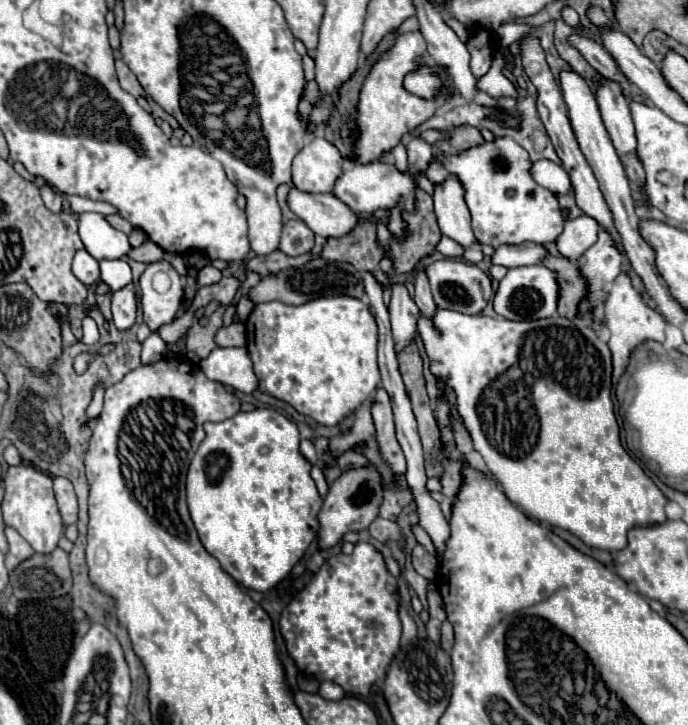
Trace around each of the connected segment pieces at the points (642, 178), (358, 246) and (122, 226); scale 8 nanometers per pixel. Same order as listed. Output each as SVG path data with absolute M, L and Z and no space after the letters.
M610 80L602 82L600 90L596 92L596 100L600 106L602 122L616 148L620 162L624 164L630 186L634 188L636 196L646 202L646 198L642 198L642 194L638 194L638 186L642 186L642 182L646 182L646 172L642 170L642 162L638 162L638 154L634 154L636 136L634 136L630 106L628 106L626 98L622 96L620 86Z
M360 222L350 234L330 238L324 246L322 258L350 262L360 272L372 272L376 270L382 254L382 248L376 244L376 226L370 222Z
M110 214L110 216L106 216L106 220L116 228L116 230L122 230L124 234L130 234L132 232L132 224L128 222L128 220L124 220L122 216L118 216L118 214Z

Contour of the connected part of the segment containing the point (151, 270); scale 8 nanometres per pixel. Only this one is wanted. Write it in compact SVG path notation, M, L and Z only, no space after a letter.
M160 260L148 264L138 284L142 290L144 322L152 332L158 332L158 328L170 324L180 310L184 296L182 278L170 262Z

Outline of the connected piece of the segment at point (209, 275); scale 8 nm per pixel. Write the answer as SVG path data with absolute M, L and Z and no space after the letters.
M204 266L200 272L198 272L198 286L212 286L216 282L220 282L222 278L222 272L212 268L212 266Z

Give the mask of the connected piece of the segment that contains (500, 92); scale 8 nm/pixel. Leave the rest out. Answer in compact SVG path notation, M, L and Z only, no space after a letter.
M498 50L498 52L494 54L494 58L492 58L490 70L476 80L478 92L488 94L488 96L494 98L496 102L498 102L498 100L504 100L504 98L518 100L518 90L516 90L516 86L502 74L502 68L504 68L504 58L502 58L502 52Z

